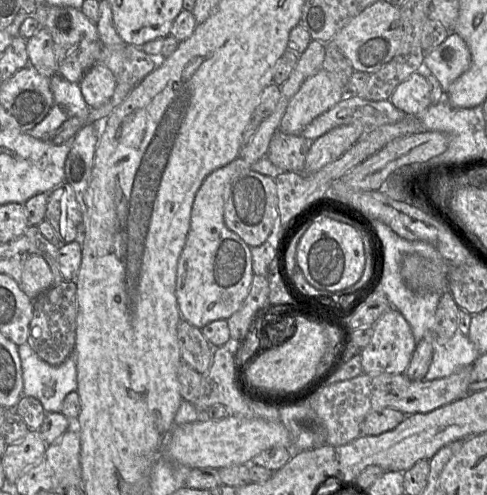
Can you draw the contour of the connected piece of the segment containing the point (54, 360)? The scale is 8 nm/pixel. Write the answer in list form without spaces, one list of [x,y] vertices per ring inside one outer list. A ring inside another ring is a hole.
[[[65,280],[33,300],[27,343],[43,361],[58,366],[72,353],[76,343],[77,314],[77,285],[74,281]]]

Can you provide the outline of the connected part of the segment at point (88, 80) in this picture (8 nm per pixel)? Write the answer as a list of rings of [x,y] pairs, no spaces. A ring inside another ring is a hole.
[[[96,63],[80,81],[82,96],[90,108],[99,107],[114,94],[116,78],[112,71],[101,63]]]

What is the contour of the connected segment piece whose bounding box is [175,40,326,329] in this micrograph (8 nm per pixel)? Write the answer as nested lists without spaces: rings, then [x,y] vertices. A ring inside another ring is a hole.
[[[312,40],[310,42],[306,50],[299,55],[297,64],[289,78],[280,86],[281,96],[274,112],[261,122],[250,142],[241,148],[239,155],[235,160],[226,166],[216,169],[205,178],[195,196],[191,210],[188,236],[178,260],[175,293],[181,318],[199,329],[202,329],[204,326],[215,320],[227,320],[238,311],[249,293],[254,276],[252,270],[251,247],[248,246],[236,233],[231,231],[224,222],[224,203],[227,185],[232,178],[244,170],[250,170],[250,167],[255,162],[266,156],[269,143],[273,135],[279,129],[280,122],[290,100],[308,78],[322,69],[325,53],[325,43],[317,40]]]

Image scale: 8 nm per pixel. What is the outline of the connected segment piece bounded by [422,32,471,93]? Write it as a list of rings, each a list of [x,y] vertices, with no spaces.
[[[450,32],[442,44],[425,53],[422,71],[434,75],[446,93],[451,83],[467,71],[470,64],[471,53],[467,44],[457,33]]]

